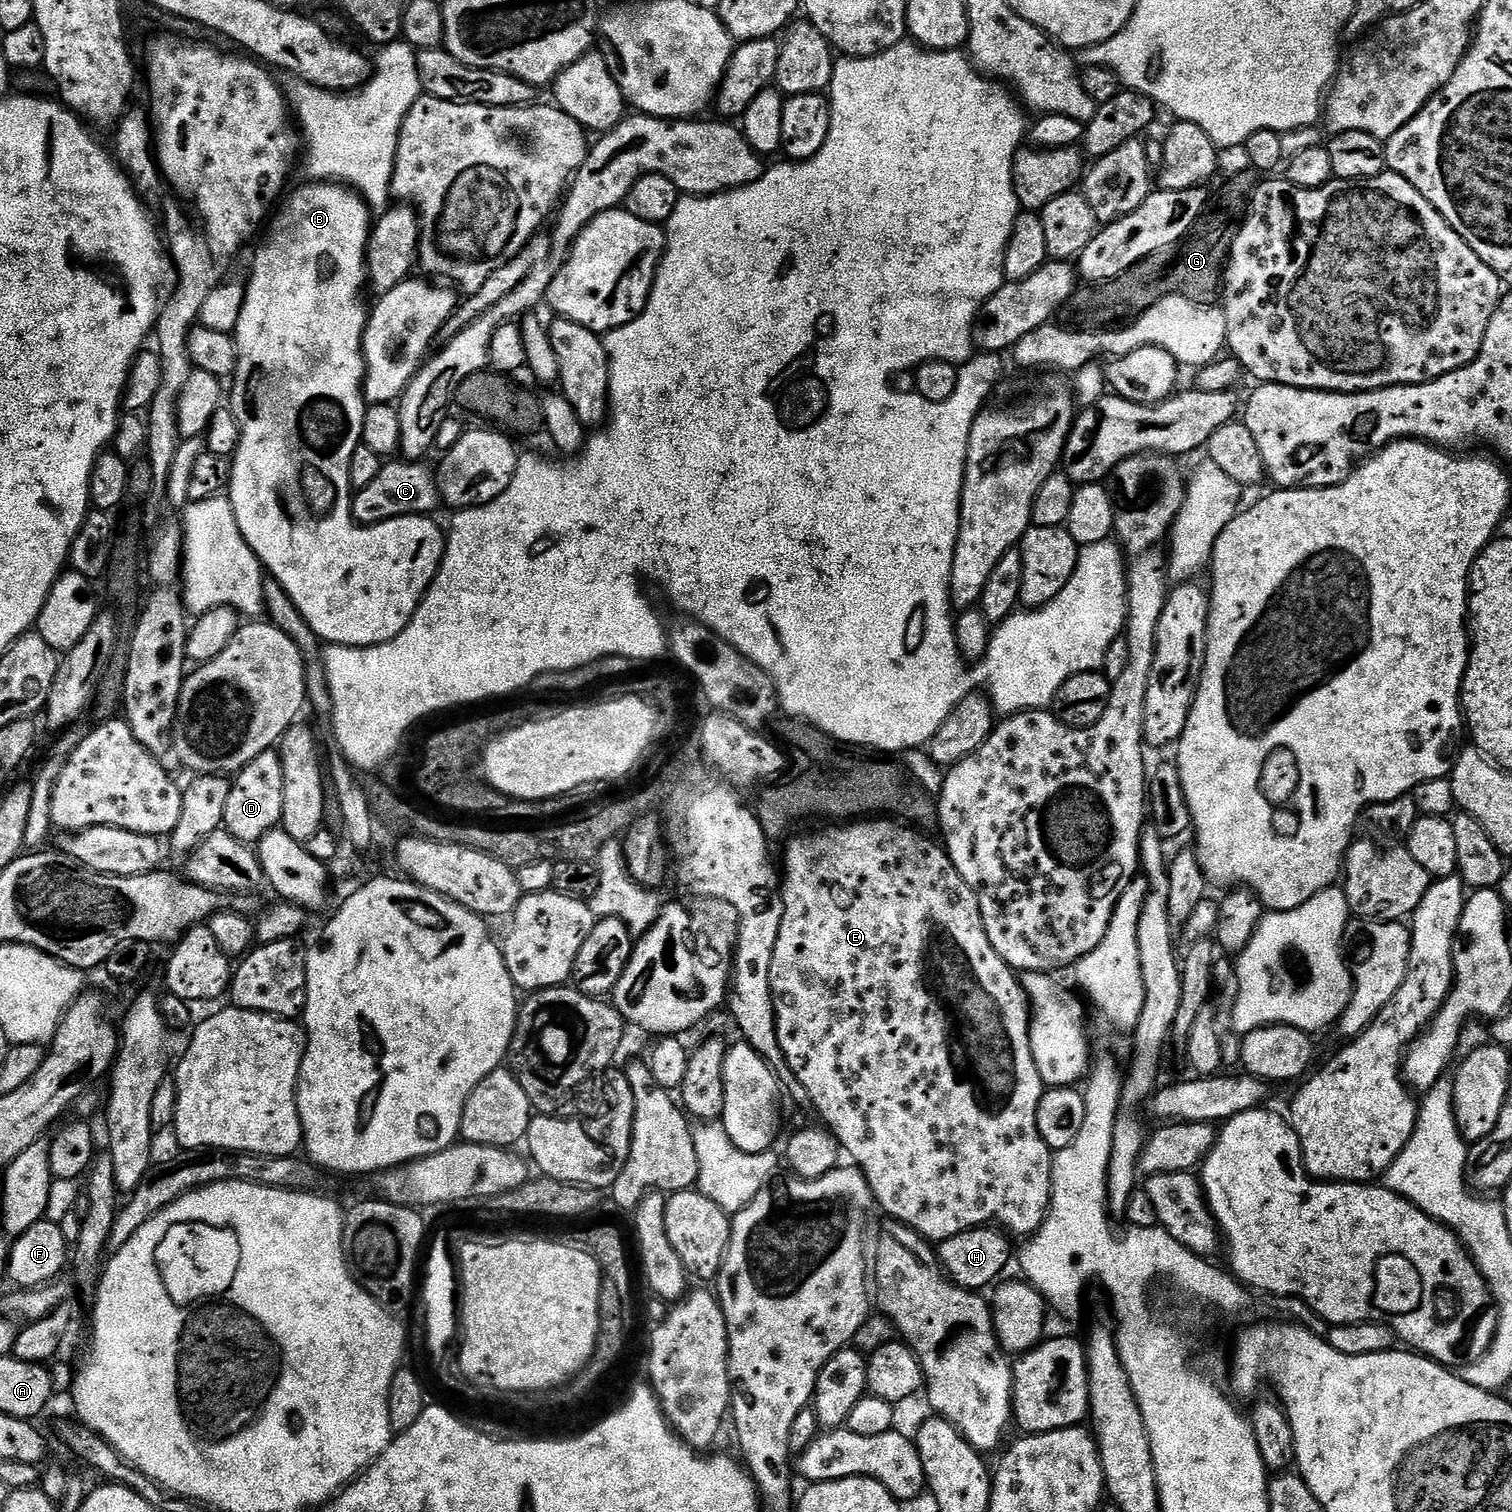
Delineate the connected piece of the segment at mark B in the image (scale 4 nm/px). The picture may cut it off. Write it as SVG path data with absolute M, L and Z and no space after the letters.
M304 182L301 188L290 192L279 201L278 207L267 221L268 237L252 260L252 273L249 274L248 280L246 279L244 301L234 329L236 370L230 380L230 385L232 384L230 407L240 427L240 441L230 460L230 479L226 484L226 495L232 504L234 518L238 520L238 530L242 530L242 538L246 538L250 550L259 558L265 573L278 581L282 590L286 590L286 594L292 599L294 606L310 626L310 630L314 630L314 634L328 644L369 648L375 644L390 642L398 634L402 634L404 627L412 620L433 578L436 577L436 571L440 569L446 536L442 528L428 516L399 516L381 524L363 526L357 526L352 519L352 505L346 502L346 496L344 500L345 485L343 483L340 485L336 481L336 460L347 462L350 454L354 454L357 444L360 443L362 418L366 407L362 393L364 381L362 347L369 309L366 304L364 308L363 302L360 301L360 287L365 287L366 284L370 208L351 188L335 182Z

